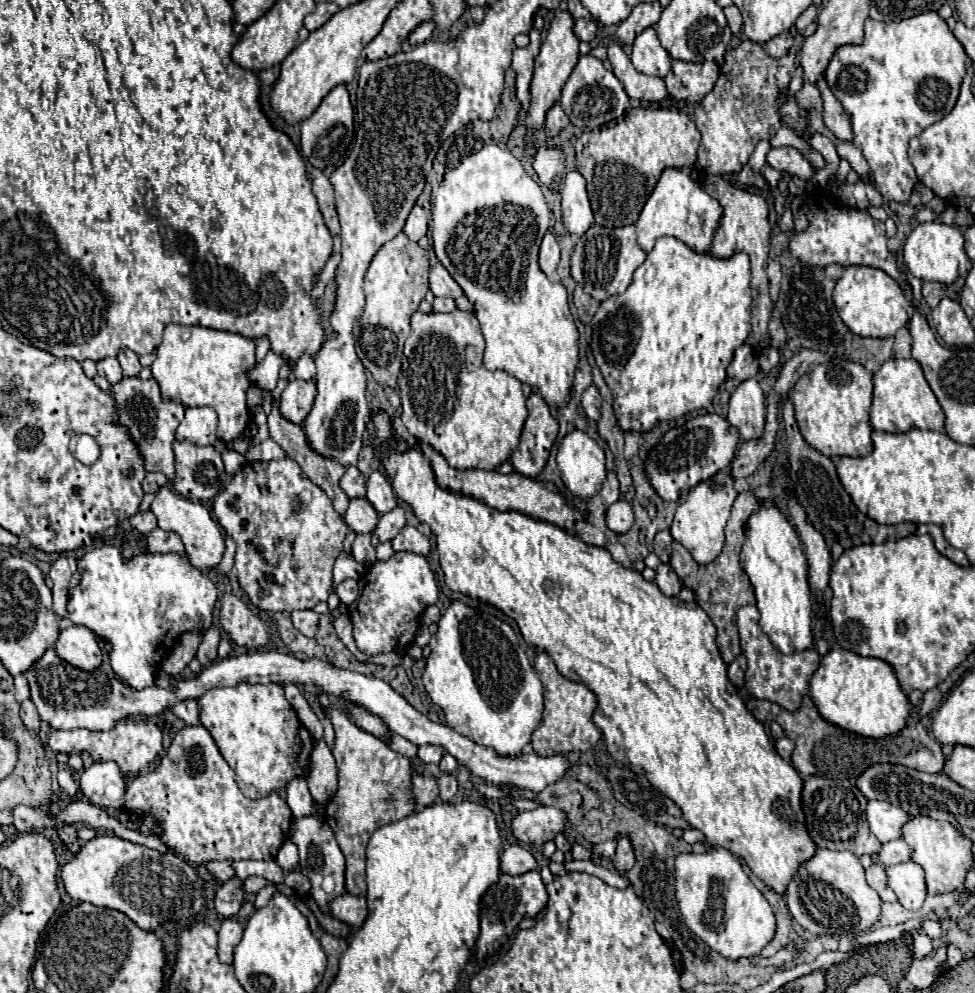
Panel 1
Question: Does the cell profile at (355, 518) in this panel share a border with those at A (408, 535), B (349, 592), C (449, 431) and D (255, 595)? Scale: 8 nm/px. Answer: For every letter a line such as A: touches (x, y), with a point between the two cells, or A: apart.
A: apart
B: apart
C: apart
D: touches (346, 523)

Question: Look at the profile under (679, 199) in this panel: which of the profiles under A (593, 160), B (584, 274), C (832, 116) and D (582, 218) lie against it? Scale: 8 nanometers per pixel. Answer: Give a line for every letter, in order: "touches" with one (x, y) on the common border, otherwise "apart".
A: touches (655, 187)
B: touches (637, 241)
C: apart
D: apart

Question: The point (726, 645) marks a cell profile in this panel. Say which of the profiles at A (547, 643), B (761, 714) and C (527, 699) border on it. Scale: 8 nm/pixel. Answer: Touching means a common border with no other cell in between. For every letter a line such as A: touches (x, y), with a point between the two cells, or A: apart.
A: touches (715, 628)
B: apart
C: apart

